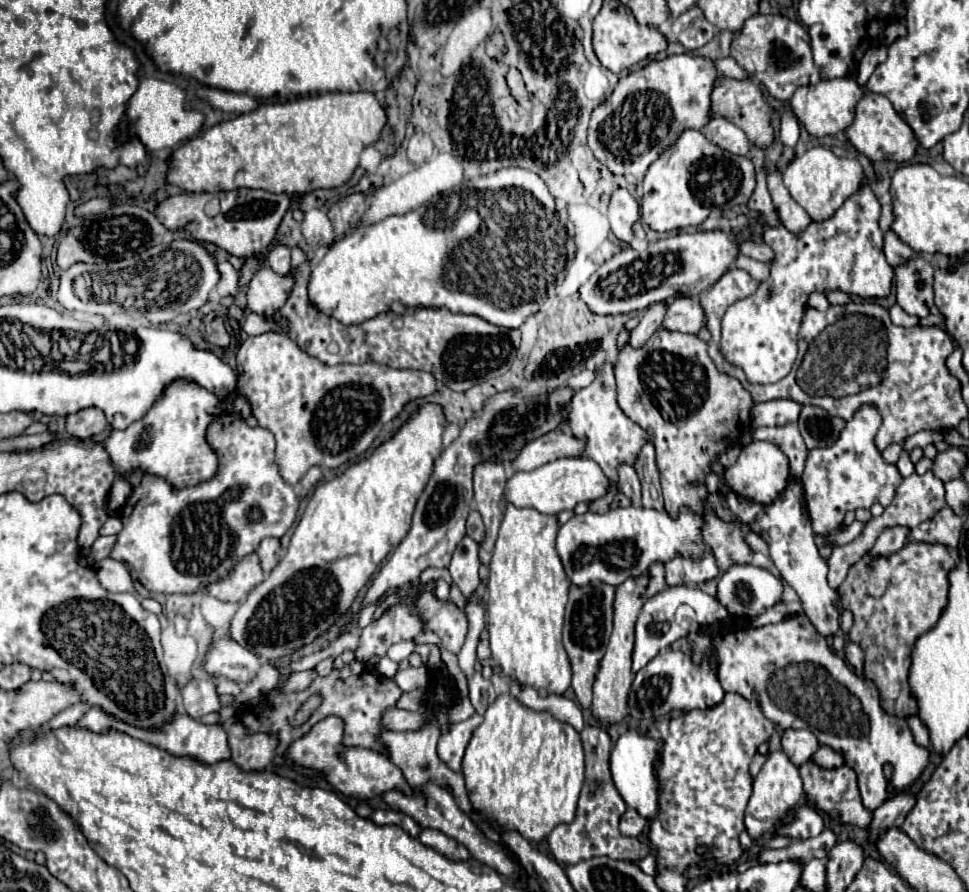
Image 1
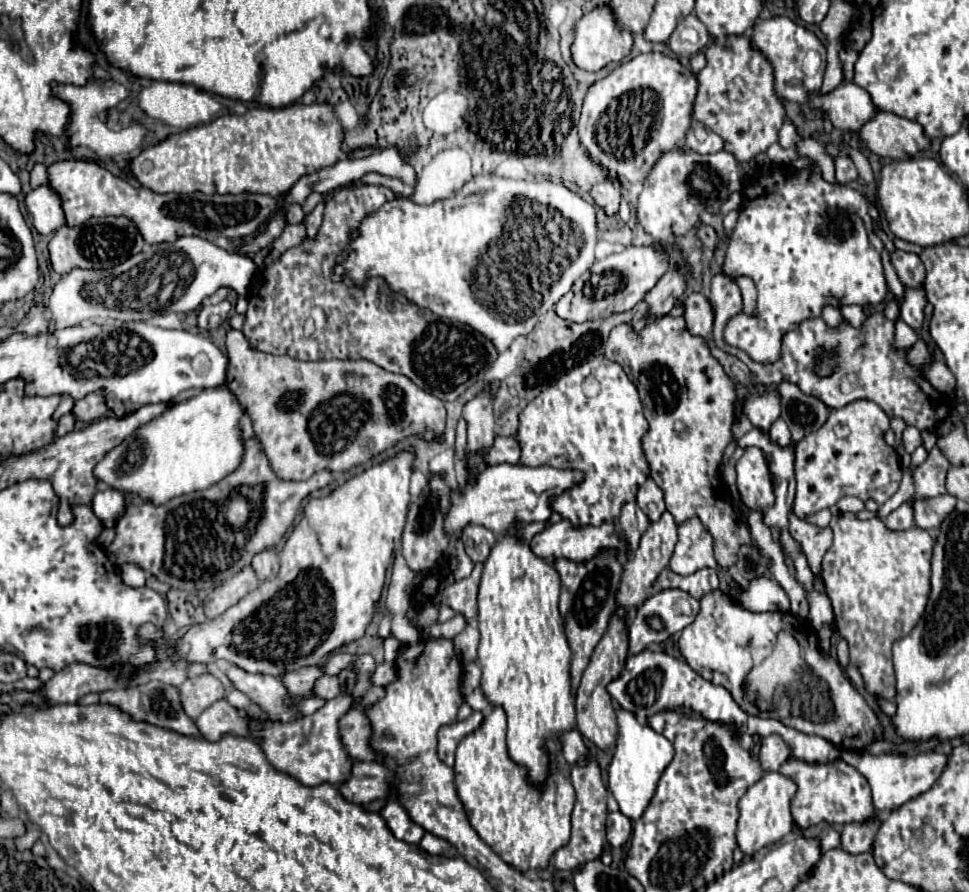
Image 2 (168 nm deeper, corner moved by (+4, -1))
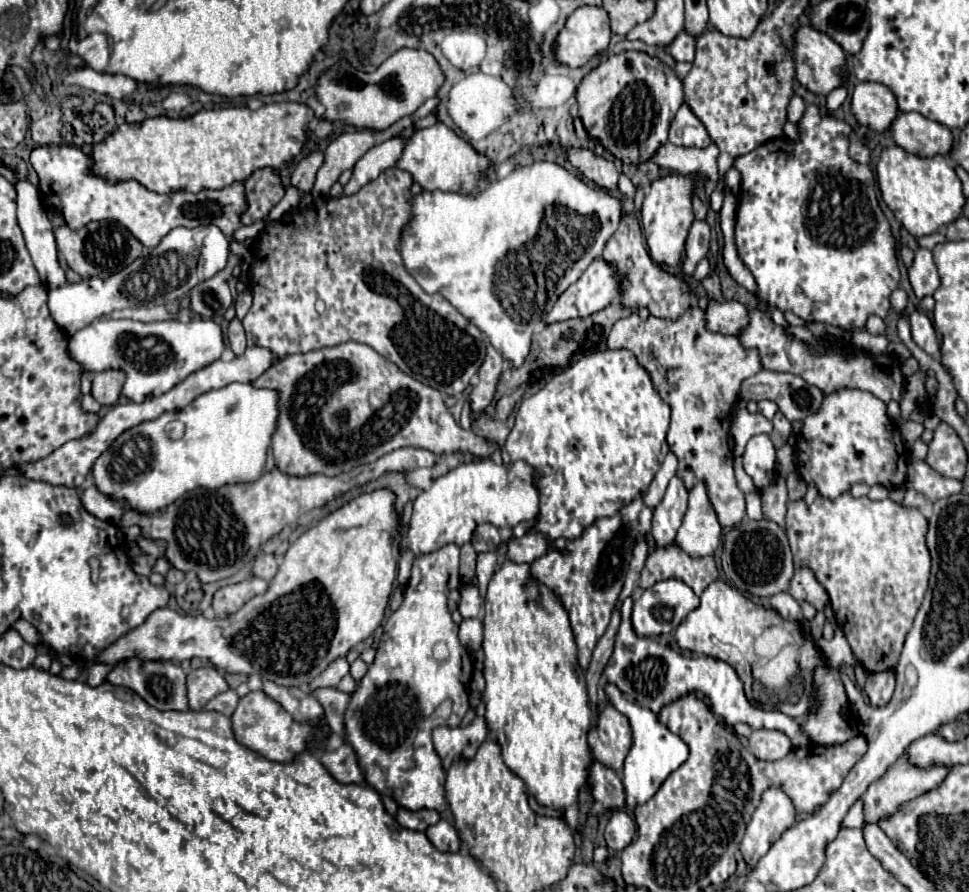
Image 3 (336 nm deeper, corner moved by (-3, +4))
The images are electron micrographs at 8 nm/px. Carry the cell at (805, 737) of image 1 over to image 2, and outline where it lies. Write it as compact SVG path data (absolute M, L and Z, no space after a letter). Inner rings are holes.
M771 734L761 740L759 762L763 770L779 770L779 766L787 758L791 758L791 750L789 750L789 744L779 734Z

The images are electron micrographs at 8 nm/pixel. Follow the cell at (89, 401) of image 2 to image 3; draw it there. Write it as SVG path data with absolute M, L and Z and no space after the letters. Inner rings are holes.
M108 369L92 375L92 395L100 401L100 405L114 405L118 403L122 385L126 377L120 369Z

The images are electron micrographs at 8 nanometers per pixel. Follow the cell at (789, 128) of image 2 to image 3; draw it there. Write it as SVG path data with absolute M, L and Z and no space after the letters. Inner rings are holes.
M794 95L792 101L790 101L790 105L788 105L788 119L790 119L792 123L798 123L800 117L804 115L804 109L806 109L806 103L802 101L802 97Z

